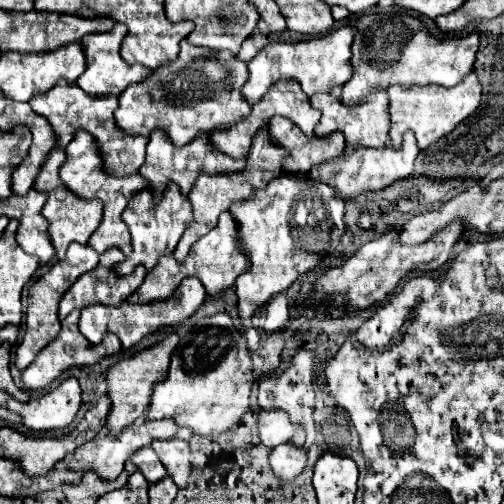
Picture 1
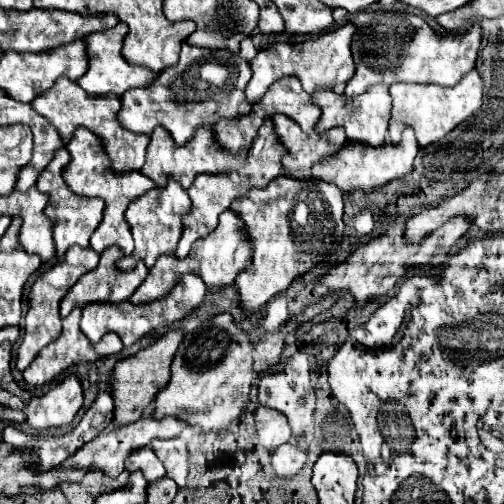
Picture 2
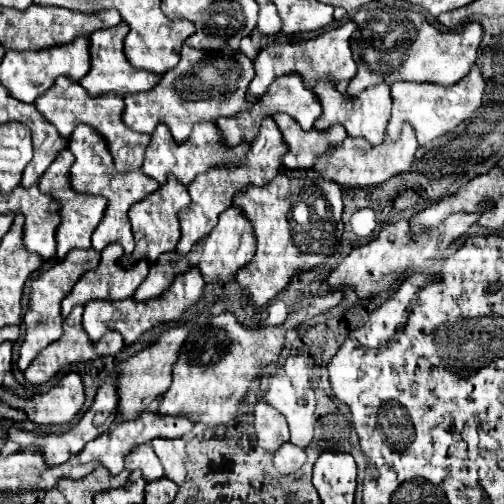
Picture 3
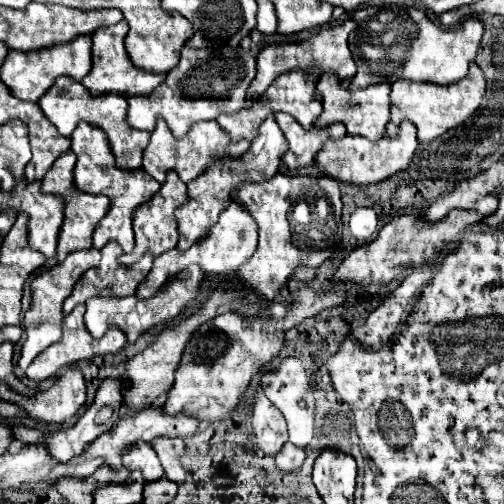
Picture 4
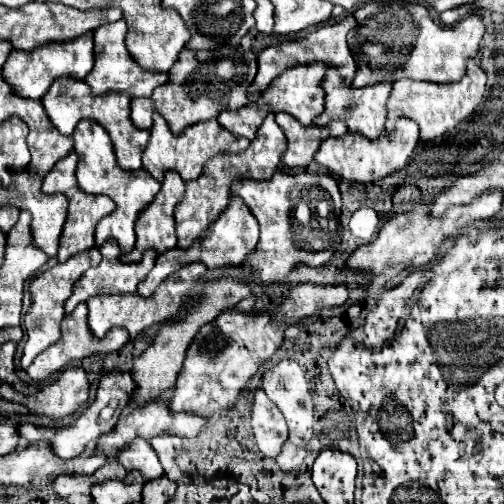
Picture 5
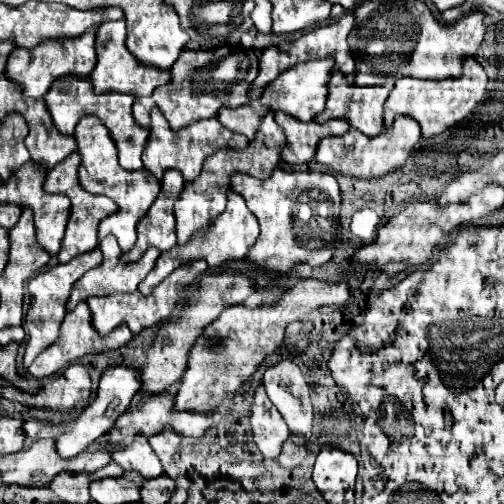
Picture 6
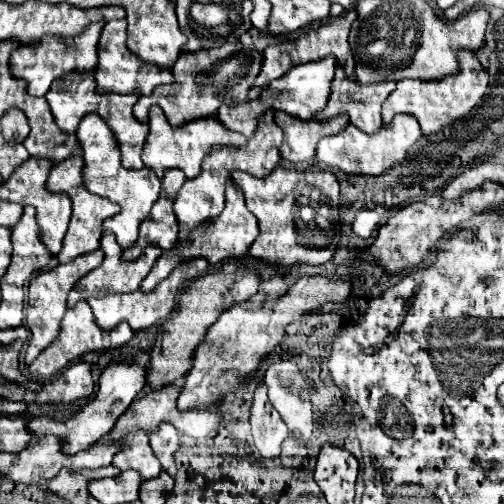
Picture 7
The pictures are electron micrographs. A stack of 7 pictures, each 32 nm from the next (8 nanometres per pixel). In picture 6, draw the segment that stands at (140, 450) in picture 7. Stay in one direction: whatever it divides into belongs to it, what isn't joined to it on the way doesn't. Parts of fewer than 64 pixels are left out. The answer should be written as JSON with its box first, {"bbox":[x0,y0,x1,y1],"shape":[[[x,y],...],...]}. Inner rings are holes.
{"bbox":[112,436,162,480],"shape":[[[134,436],[134,440],[128,446],[120,448],[112,454],[112,460],[116,464],[120,464],[124,470],[140,472],[148,480],[160,476],[160,472],[162,472],[160,460],[156,460],[156,454],[152,452],[146,436]]]}

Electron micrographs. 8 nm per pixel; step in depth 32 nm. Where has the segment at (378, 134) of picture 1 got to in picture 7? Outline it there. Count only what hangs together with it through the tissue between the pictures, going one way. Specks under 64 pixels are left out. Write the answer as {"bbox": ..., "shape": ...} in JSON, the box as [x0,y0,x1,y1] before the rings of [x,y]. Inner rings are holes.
{"bbox":[314,72,394,134],"shape":[[[338,72],[332,80],[332,94],[324,110],[314,118],[328,120],[340,112],[346,112],[350,122],[366,134],[378,132],[382,124],[380,108],[388,94],[394,90],[394,84],[356,84],[352,78]]]}

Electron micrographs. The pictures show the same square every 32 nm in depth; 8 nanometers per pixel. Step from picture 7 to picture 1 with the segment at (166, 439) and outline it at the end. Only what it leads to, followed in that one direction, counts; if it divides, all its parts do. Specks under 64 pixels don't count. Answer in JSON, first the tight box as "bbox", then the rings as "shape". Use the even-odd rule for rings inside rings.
{"bbox":[152,438,190,488],"shape":[[[180,438],[154,440],[152,448],[158,454],[160,462],[166,466],[168,476],[180,488],[186,488],[186,480],[188,480],[188,474],[190,474],[190,448],[188,448],[188,442],[184,442]]]}

